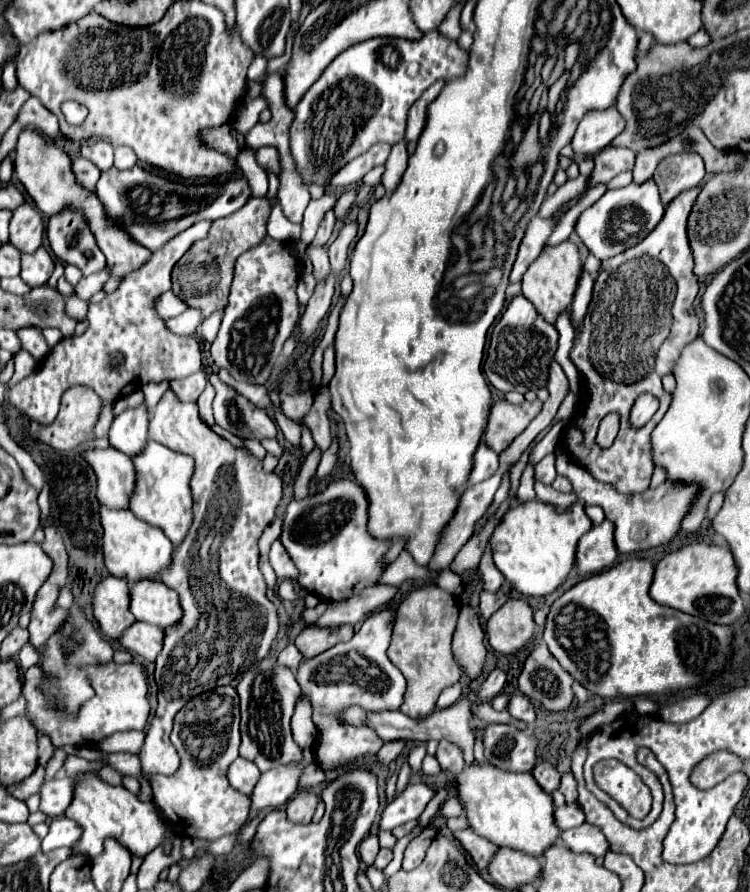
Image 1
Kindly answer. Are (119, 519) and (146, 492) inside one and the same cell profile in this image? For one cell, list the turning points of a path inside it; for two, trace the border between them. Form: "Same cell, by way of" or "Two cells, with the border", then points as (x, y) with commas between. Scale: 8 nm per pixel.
Two cells, with the border (129, 509), (140, 520), (161, 528), (162, 532), (164, 532), (175, 547)

